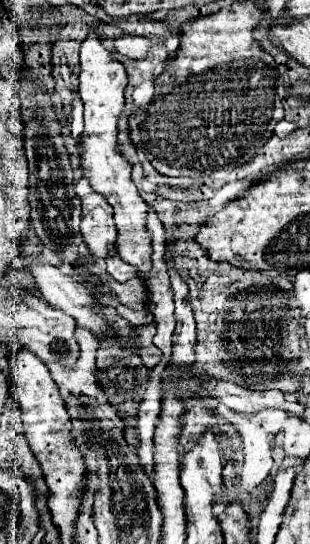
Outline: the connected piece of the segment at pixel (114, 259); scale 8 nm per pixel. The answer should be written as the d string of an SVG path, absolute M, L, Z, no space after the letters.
M117 254L107 258L107 272L117 280L117 282L127 282L129 278L135 276L133 268L129 264L125 264Z

